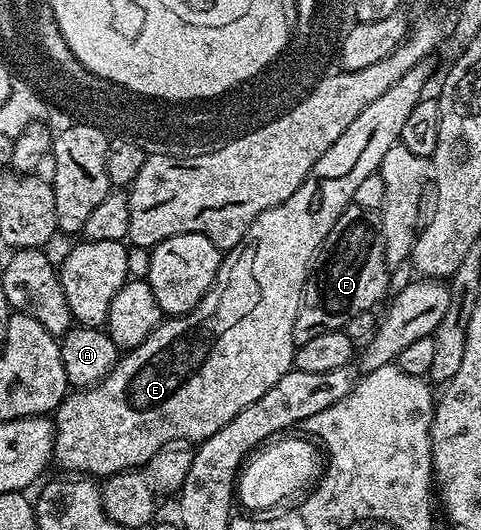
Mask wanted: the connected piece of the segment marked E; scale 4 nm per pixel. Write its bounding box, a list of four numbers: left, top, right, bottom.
[53,61,431,477]

